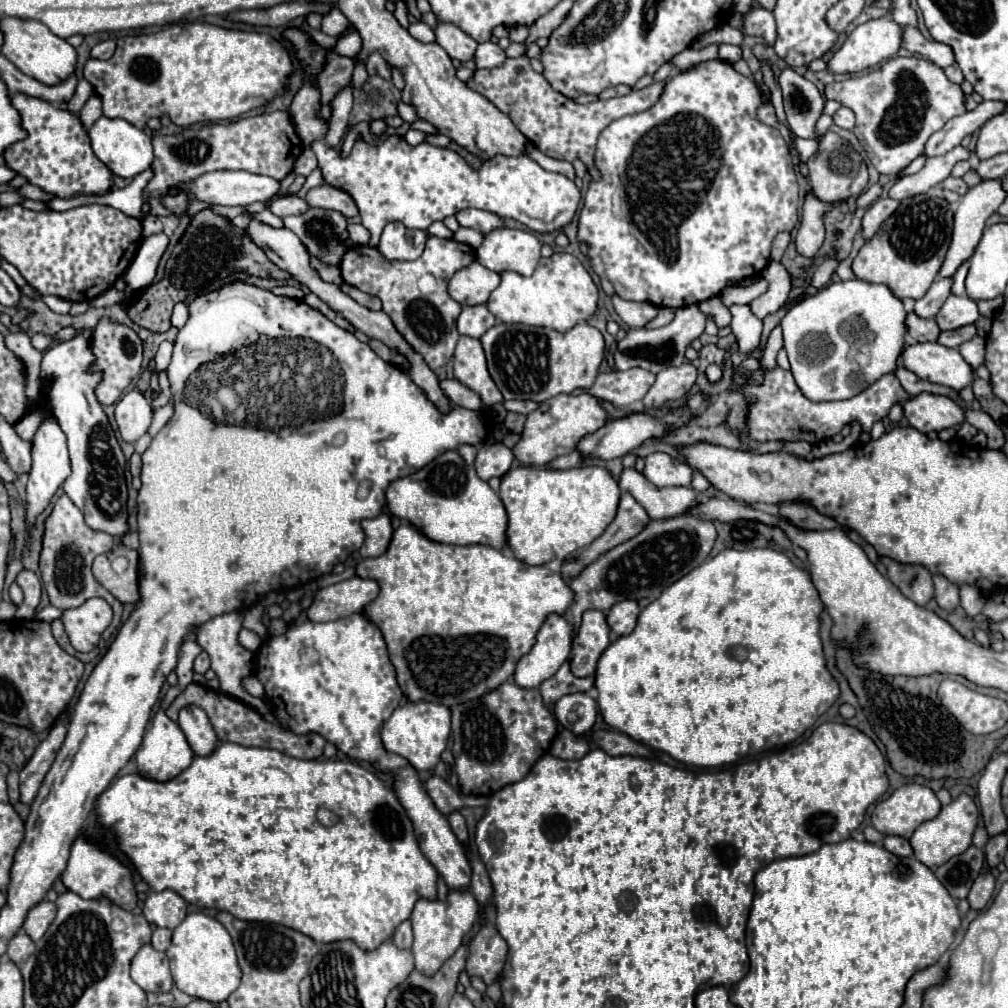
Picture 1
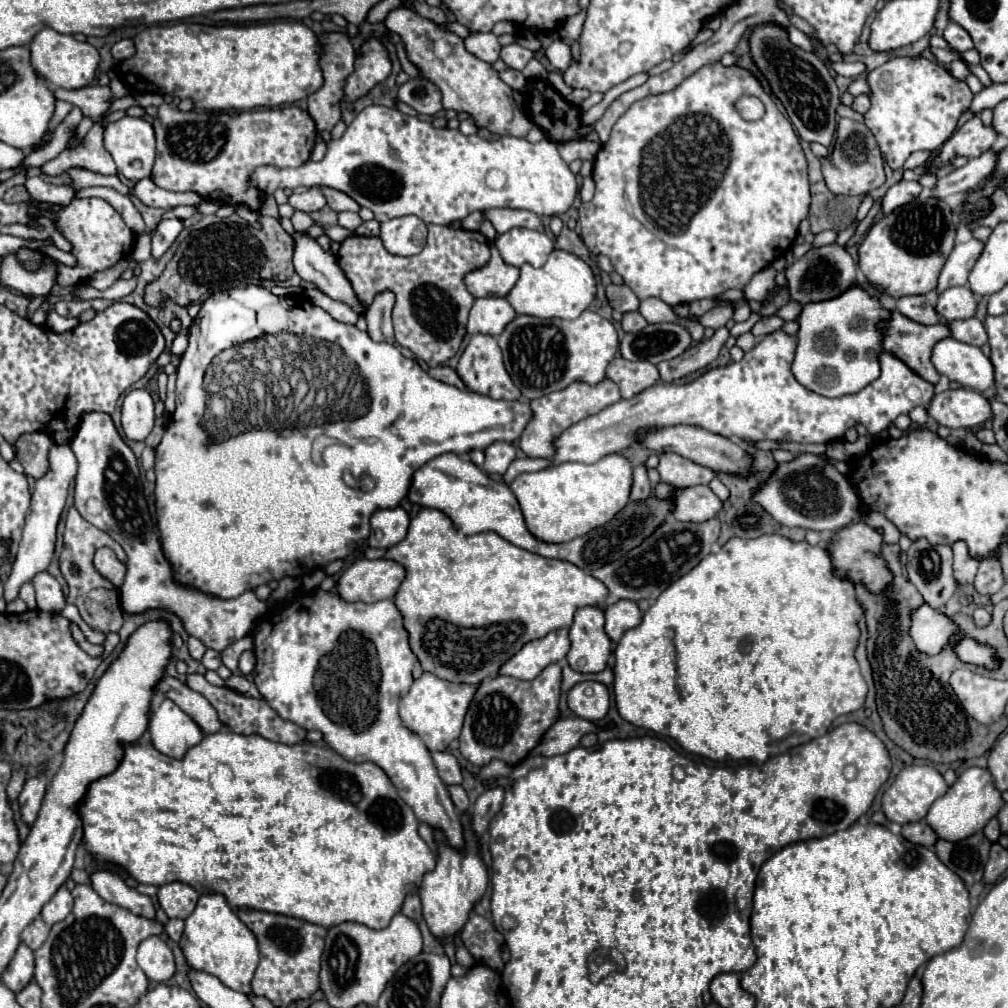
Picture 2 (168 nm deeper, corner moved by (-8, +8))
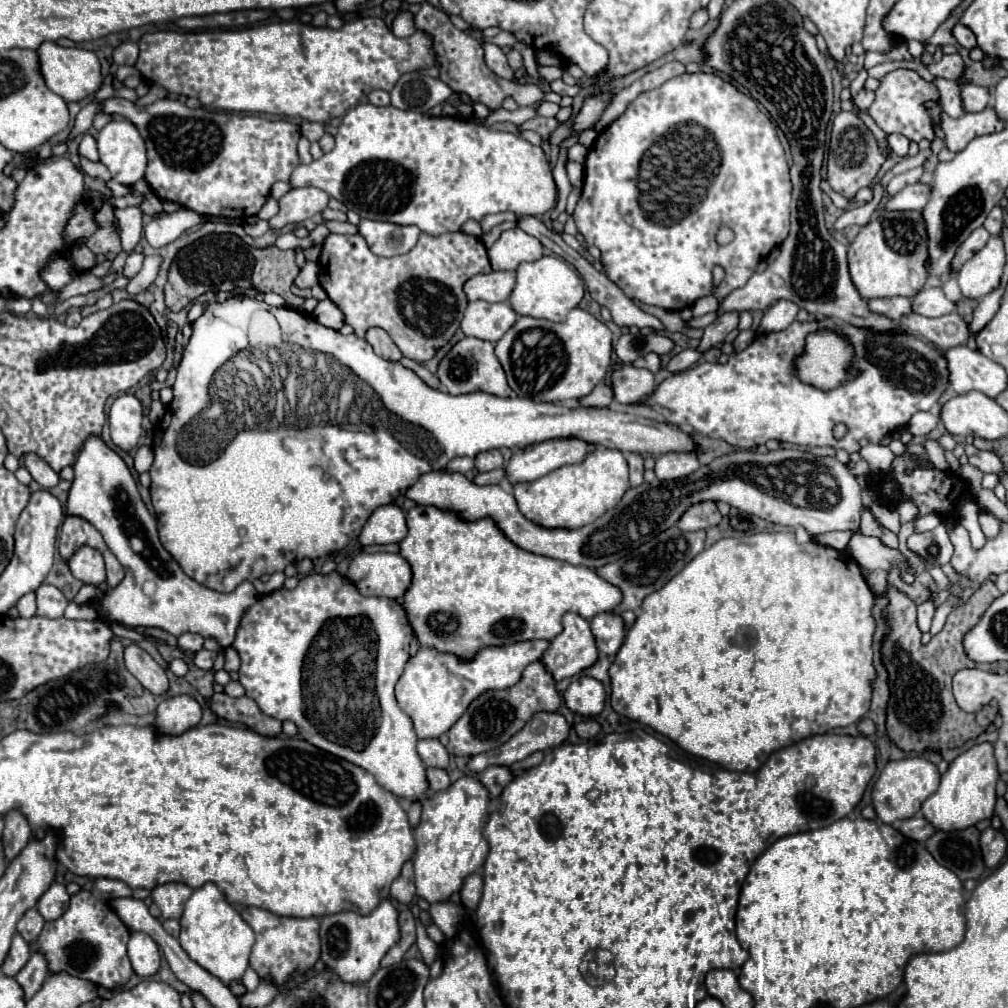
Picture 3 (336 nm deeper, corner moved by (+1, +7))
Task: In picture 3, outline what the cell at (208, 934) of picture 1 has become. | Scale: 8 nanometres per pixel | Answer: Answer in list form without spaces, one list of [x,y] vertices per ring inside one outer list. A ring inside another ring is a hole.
[[[205,883],[203,887],[195,889],[189,901],[185,903],[185,911],[179,921],[181,921],[179,943],[185,949],[185,953],[203,969],[207,969],[211,975],[221,979],[225,985],[241,983],[241,977],[249,967],[249,955],[255,943],[255,933],[241,919],[241,915],[225,901],[217,885]]]

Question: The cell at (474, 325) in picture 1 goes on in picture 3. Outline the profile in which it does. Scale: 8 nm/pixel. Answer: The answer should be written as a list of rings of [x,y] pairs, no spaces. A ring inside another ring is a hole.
[[[509,299],[497,303],[487,303],[483,300],[468,301],[461,329],[467,337],[477,337],[495,343],[515,321],[517,313],[513,313]]]

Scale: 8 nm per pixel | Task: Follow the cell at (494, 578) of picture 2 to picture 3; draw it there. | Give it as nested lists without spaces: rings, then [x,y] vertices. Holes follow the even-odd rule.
[[[417,505],[417,507],[407,511],[407,527],[409,527],[409,533],[399,543],[399,549],[401,549],[399,555],[411,565],[413,579],[411,579],[409,589],[403,595],[403,603],[401,605],[403,605],[405,613],[407,613],[409,627],[417,635],[417,643],[419,643],[421,649],[437,649],[439,653],[453,653],[461,661],[471,661],[483,647],[505,647],[505,645],[511,645],[511,643],[517,643],[517,641],[529,641],[529,639],[547,639],[547,641],[551,641],[553,637],[557,637],[561,633],[561,629],[563,629],[561,627],[561,617],[567,611],[573,611],[573,613],[577,613],[577,615],[581,615],[585,619],[591,619],[597,613],[613,611],[613,607],[617,607],[621,603],[621,591],[615,585],[603,581],[595,571],[591,571],[587,567],[575,567],[571,563],[565,563],[565,561],[559,561],[559,559],[551,559],[551,557],[543,557],[543,555],[535,555],[535,553],[523,551],[517,545],[513,545],[497,529],[497,525],[491,519],[479,519],[479,521],[467,523],[467,521],[457,519],[453,513],[441,511],[437,507],[421,507],[421,505]]]

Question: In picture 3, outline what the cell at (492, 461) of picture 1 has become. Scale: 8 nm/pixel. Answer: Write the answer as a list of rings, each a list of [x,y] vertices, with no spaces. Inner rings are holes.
[[[493,449],[493,451],[479,453],[475,457],[475,467],[477,467],[477,471],[493,471],[493,469],[503,467],[503,455],[501,455],[501,451]]]

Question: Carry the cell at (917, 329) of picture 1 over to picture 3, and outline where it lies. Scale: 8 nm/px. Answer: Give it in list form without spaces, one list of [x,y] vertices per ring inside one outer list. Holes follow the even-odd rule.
[[[893,297],[893,299],[871,299],[867,301],[869,309],[875,313],[881,313],[893,321],[897,321],[897,317],[905,317],[905,313],[911,313],[913,309],[909,309],[909,299],[907,297]]]

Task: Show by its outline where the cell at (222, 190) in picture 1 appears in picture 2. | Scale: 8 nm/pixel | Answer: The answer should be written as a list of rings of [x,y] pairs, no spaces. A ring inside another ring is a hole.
[[[366,106],[354,120],[352,124],[346,128],[344,136],[340,140],[330,140],[328,142],[328,152],[326,156],[320,160],[320,162],[312,162],[312,160],[306,160],[302,166],[298,168],[284,168],[284,170],[278,170],[278,168],[258,168],[258,172],[254,172],[254,184],[258,184],[258,188],[266,188],[266,194],[274,194],[274,190],[278,188],[312,188],[312,186],[328,186],[328,188],[334,188],[334,190],[340,190],[344,194],[348,194],[352,200],[356,200],[360,206],[366,206],[374,212],[374,218],[378,222],[386,222],[390,218],[398,218],[398,216],[408,216],[408,214],[414,214],[418,218],[422,218],[426,224],[442,224],[442,226],[450,226],[452,222],[460,222],[464,220],[470,212],[476,212],[476,210],[490,210],[490,208],[522,208],[522,210],[530,210],[538,216],[558,216],[562,212],[566,212],[576,194],[578,194],[578,184],[576,184],[576,178],[574,174],[570,172],[568,164],[560,158],[558,150],[556,150],[556,144],[552,140],[542,140],[542,142],[528,142],[526,138],[516,138],[516,136],[500,136],[496,140],[486,140],[486,138],[480,138],[480,136],[464,136],[460,130],[450,130],[450,128],[434,128],[432,122],[426,122],[426,120],[420,120],[420,118],[412,118],[412,116],[406,116],[402,114],[400,110],[396,108],[386,108],[386,106]]]

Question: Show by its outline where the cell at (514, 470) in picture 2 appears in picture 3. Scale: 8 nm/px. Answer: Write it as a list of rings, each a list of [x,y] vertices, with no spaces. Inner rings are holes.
[[[501,467],[501,469],[487,471],[487,473],[479,473],[479,475],[473,479],[473,483],[477,483],[477,485],[499,485],[505,477],[507,477],[507,475],[505,475],[505,469]]]

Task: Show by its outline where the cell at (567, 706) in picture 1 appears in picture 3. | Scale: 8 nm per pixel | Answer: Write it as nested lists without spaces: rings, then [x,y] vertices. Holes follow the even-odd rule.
[[[581,677],[573,681],[565,689],[563,697],[565,697],[565,705],[569,707],[569,711],[583,715],[583,717],[599,715],[605,705],[605,689],[593,677]]]

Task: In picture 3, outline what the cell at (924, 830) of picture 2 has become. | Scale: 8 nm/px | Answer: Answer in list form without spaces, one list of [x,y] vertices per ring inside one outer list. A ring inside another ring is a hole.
[[[915,815],[915,817],[911,817],[911,819],[905,819],[905,821],[901,823],[899,831],[901,831],[907,839],[913,839],[913,841],[927,841],[927,839],[935,833],[933,825],[931,825],[925,817],[921,817],[921,815]]]

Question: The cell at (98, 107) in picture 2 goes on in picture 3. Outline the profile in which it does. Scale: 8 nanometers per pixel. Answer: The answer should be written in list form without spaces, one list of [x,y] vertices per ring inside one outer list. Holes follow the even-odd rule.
[[[119,97],[101,101],[101,111],[109,115],[127,117],[141,133],[147,145],[149,165],[145,171],[145,181],[151,185],[159,199],[175,201],[201,215],[219,215],[227,219],[247,219],[259,213],[269,197],[269,189],[275,181],[287,181],[291,171],[299,165],[297,143],[301,129],[285,119],[269,121],[259,115],[237,115],[219,113],[207,109],[189,109],[177,99],[157,99],[147,107],[137,107],[135,103]]]

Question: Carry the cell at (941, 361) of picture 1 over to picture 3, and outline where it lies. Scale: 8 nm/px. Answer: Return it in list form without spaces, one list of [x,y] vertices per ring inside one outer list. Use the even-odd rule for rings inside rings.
[[[967,345],[951,347],[943,351],[943,357],[949,369],[949,385],[957,393],[981,391],[987,397],[997,397],[1007,387],[1005,369]]]

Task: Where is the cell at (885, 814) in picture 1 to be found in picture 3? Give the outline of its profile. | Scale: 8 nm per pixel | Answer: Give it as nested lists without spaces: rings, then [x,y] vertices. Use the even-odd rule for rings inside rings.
[[[909,757],[901,761],[889,761],[881,771],[877,783],[873,785],[873,807],[877,817],[885,823],[893,823],[897,819],[909,819],[919,813],[921,803],[937,791],[939,773],[937,767],[921,757]]]

